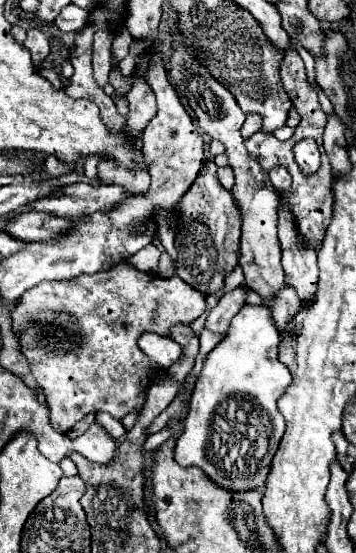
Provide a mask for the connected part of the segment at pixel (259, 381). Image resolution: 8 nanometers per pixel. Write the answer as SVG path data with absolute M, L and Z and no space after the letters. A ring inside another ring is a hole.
M246 303L234 315L226 337L206 355L196 379L190 411L184 419L182 435L176 441L176 461L182 467L196 465L214 479L216 485L230 491L264 487L270 461L284 435L284 417L276 401L286 393L292 381L288 367L278 361L278 343L280 333L272 323L268 305ZM228 401L238 401L236 407L244 403L248 417L238 419L234 413L228 425L228 411L224 409Z

